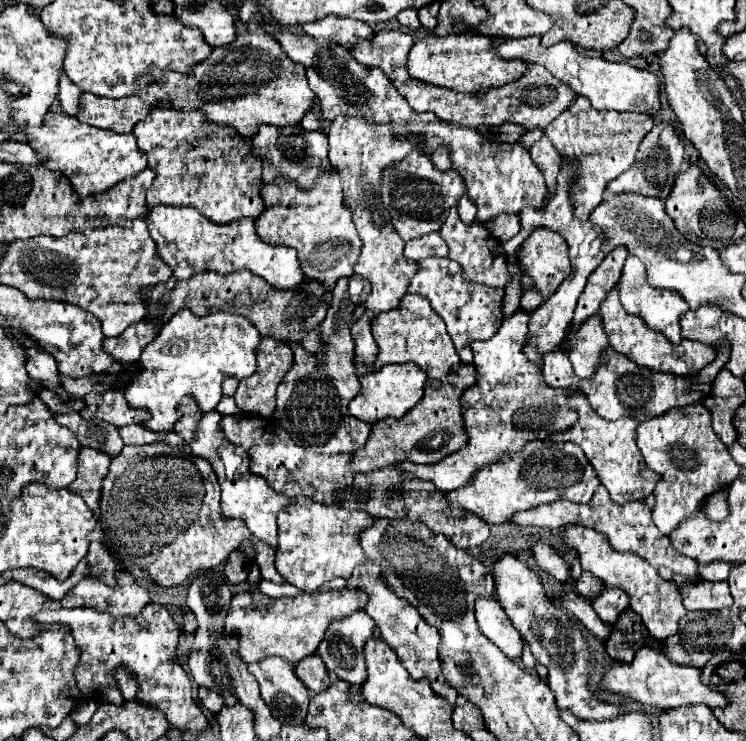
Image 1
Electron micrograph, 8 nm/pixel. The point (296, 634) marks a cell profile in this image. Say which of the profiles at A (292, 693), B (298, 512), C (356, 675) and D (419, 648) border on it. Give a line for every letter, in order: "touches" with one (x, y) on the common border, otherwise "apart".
A: touches (272, 655)
B: touches (309, 592)
C: touches (329, 627)
D: touches (361, 590)

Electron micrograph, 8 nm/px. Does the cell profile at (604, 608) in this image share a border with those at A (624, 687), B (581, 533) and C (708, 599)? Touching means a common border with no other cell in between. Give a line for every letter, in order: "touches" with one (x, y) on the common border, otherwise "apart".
A: apart
B: touches (623, 590)
C: apart

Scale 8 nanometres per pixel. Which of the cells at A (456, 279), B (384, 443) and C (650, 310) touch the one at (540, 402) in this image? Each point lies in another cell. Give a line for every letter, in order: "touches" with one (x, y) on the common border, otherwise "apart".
A: touches (483, 340)
B: touches (463, 426)
C: apart

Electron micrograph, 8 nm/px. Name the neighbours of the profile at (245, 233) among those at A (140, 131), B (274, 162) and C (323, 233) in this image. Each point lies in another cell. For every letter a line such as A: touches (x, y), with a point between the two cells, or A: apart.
A: touches (201, 213)
B: apart
C: touches (280, 244)

